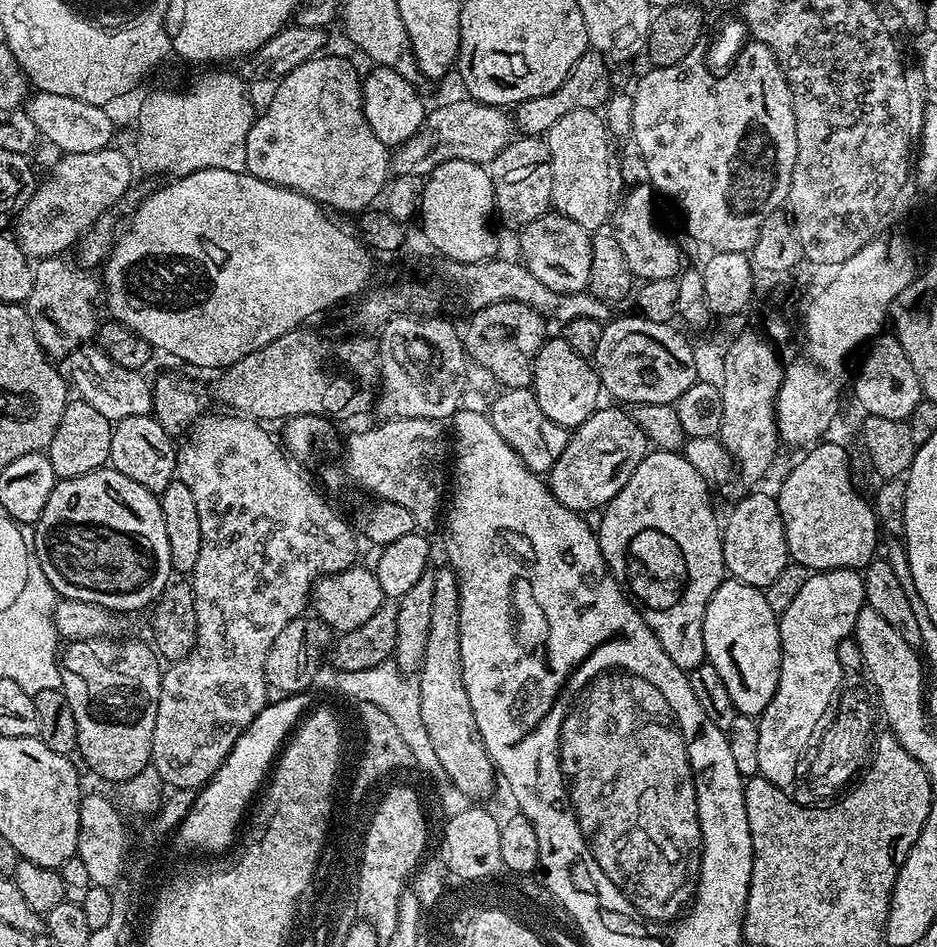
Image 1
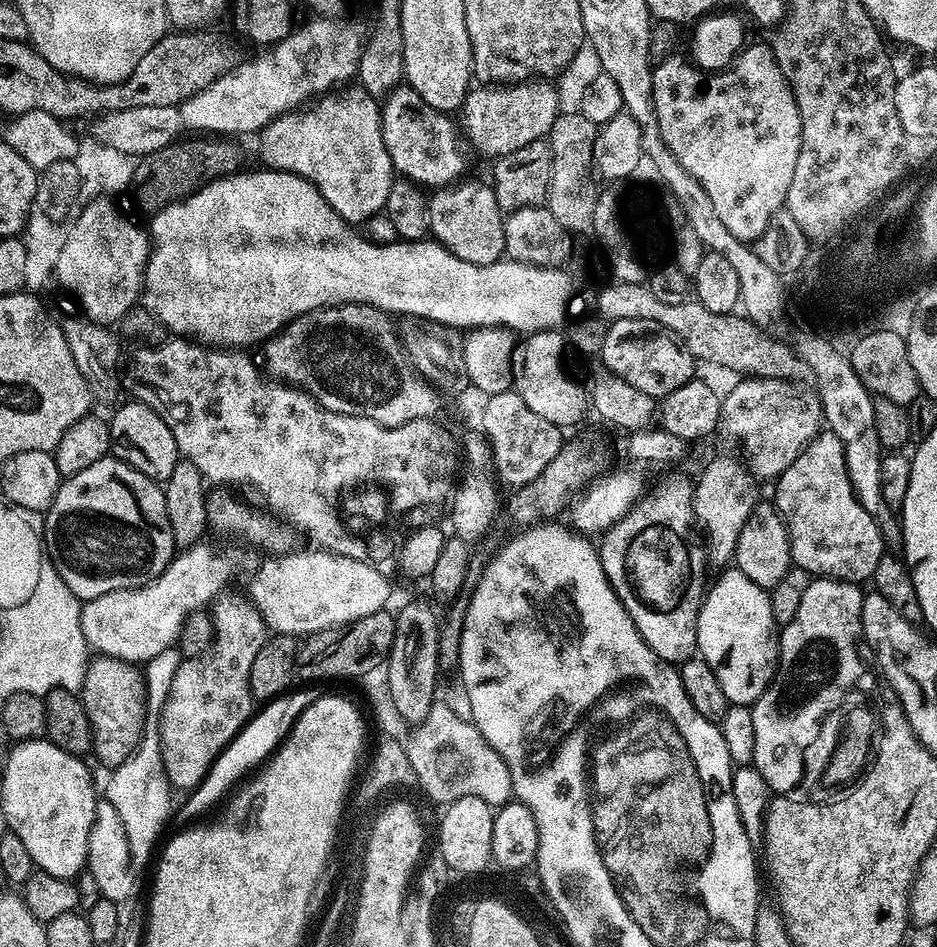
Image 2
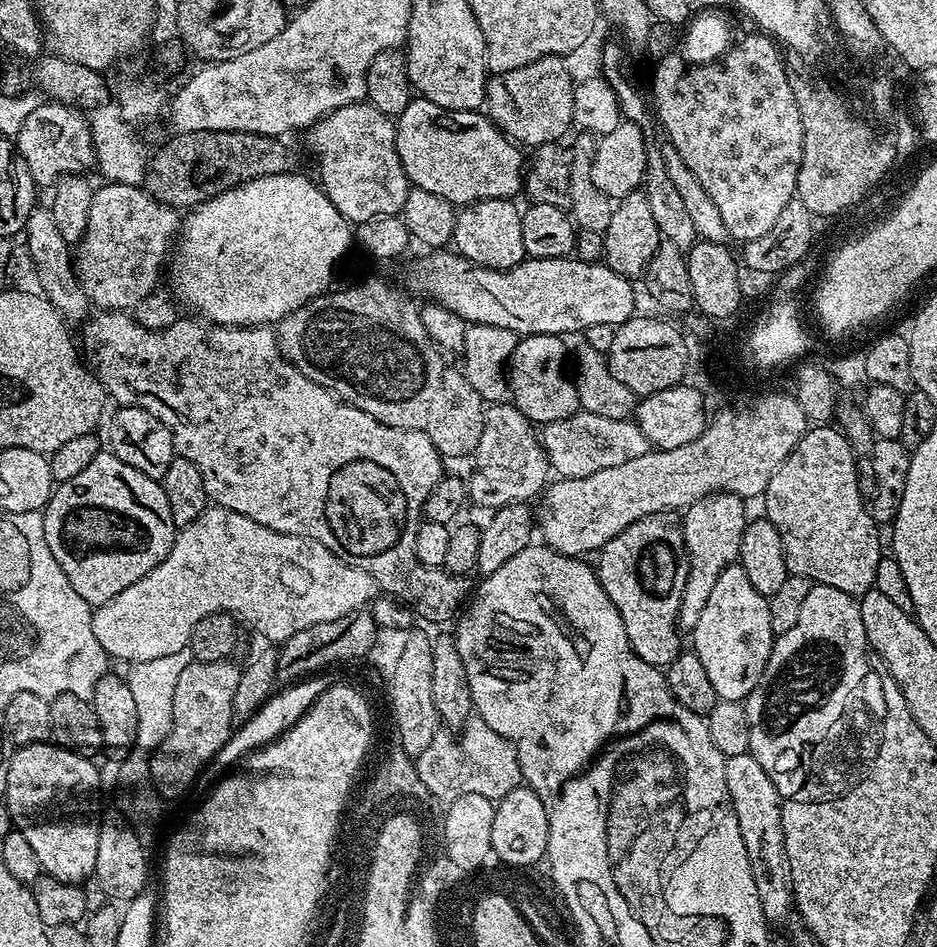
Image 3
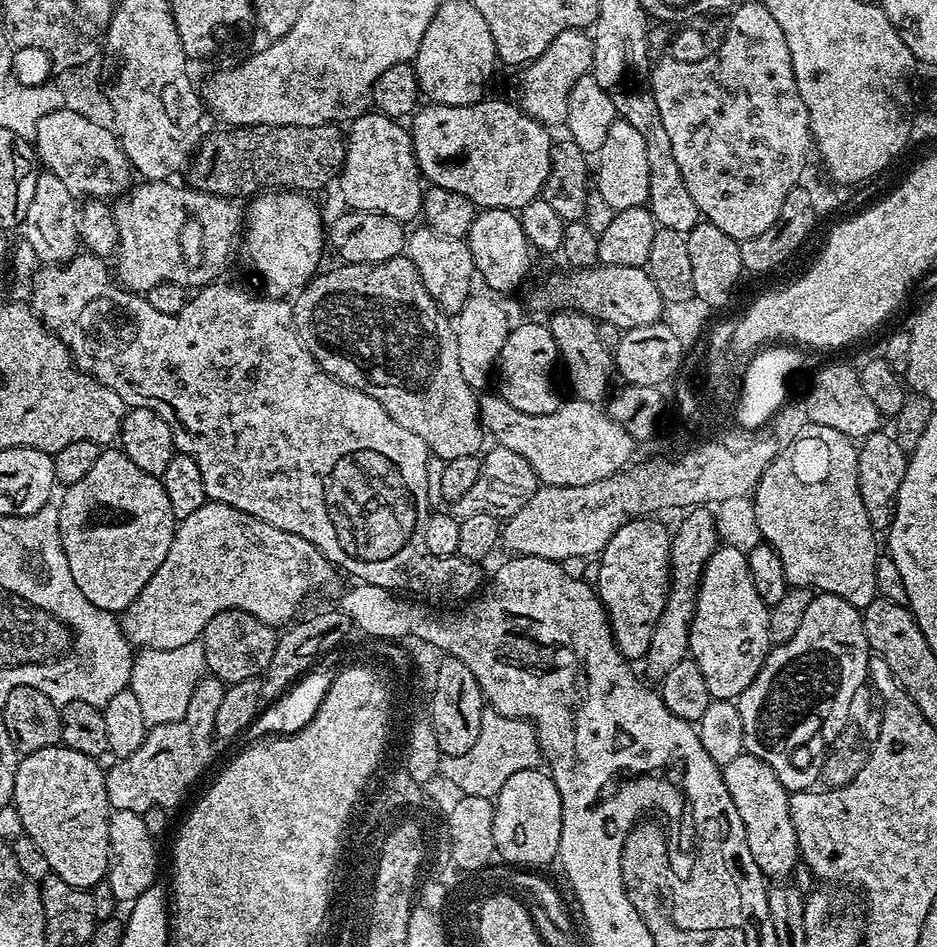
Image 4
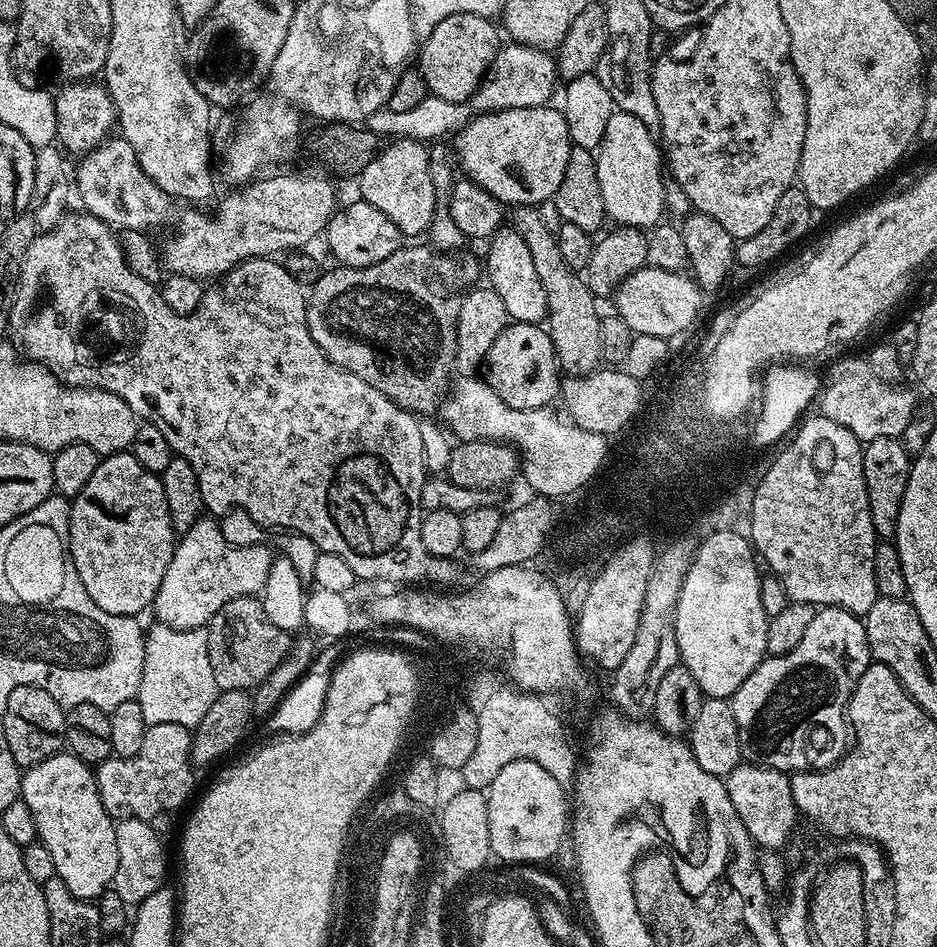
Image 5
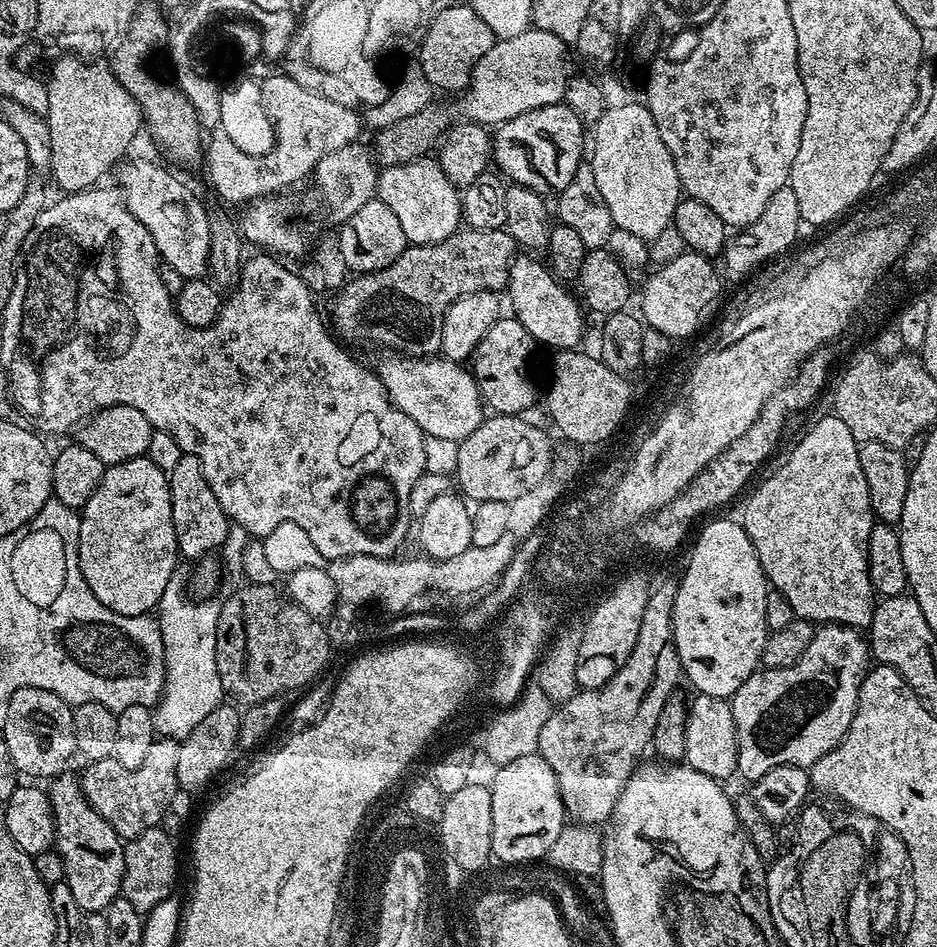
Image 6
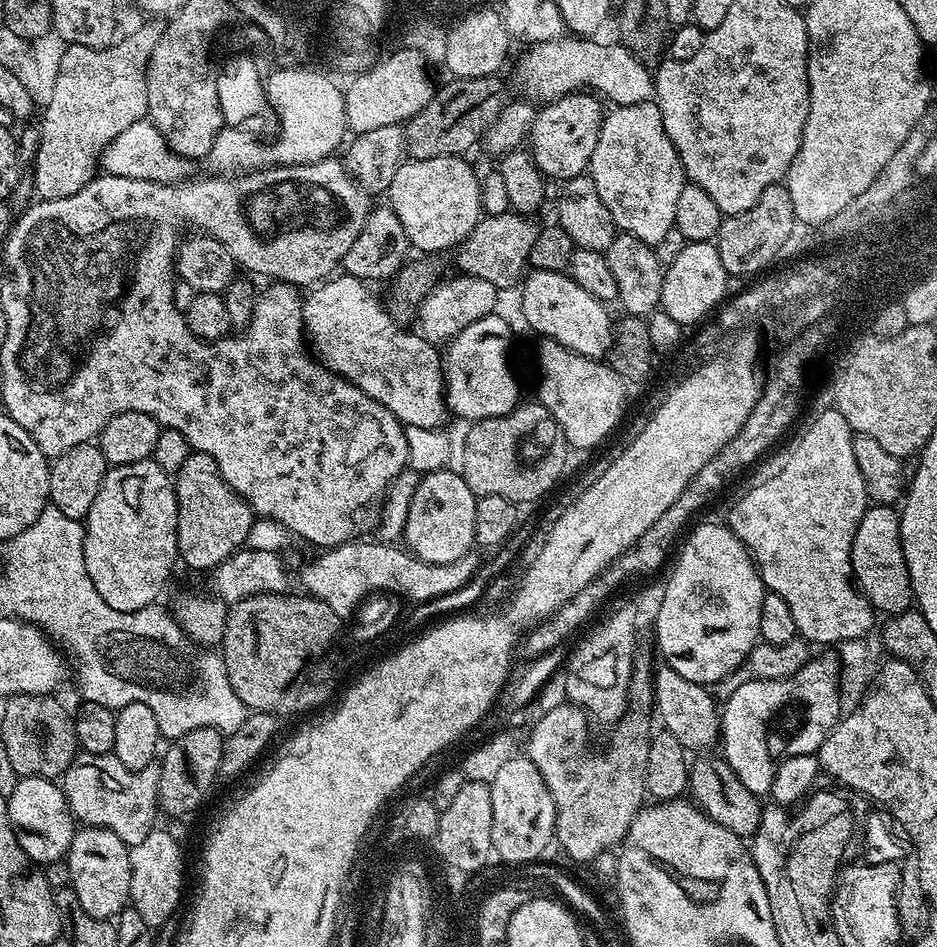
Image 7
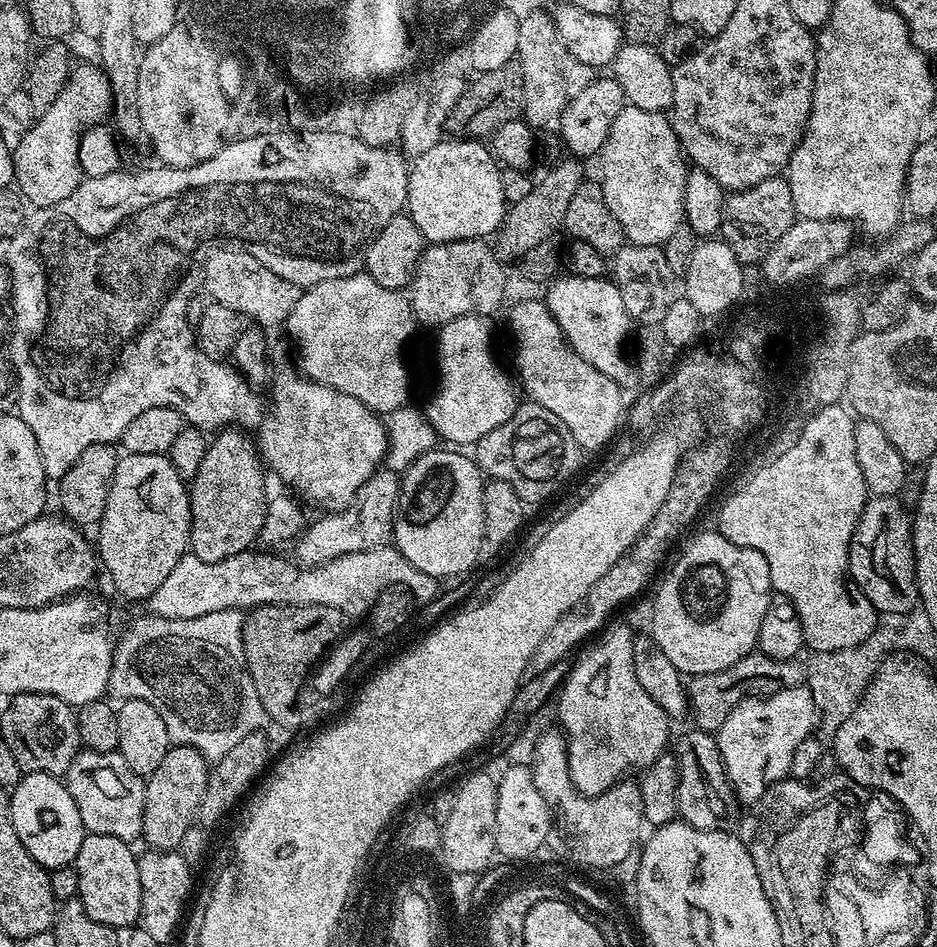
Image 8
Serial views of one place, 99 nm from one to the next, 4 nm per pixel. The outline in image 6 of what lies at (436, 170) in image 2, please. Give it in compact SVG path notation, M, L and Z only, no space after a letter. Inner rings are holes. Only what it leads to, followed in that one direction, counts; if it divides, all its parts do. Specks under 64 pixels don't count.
M565 102L542 106L538 110L518 114L518 118L510 118L495 129L494 135L491 137L491 159L494 164L497 164L495 167L511 183L521 184L541 194L549 194L548 192L558 194L566 186L570 186L570 178L574 178L578 166L585 159L584 129L586 129L586 124Z

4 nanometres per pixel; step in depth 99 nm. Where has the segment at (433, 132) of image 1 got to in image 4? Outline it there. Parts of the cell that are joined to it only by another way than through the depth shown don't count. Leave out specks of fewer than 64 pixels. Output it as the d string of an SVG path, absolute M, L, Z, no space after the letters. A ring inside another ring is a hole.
M583 28L562 30L538 58L529 64L523 65L520 76L520 89L517 90L515 99L518 107L530 118L545 126L552 124L563 125L567 118L570 90L578 78L591 73L592 70L592 37Z

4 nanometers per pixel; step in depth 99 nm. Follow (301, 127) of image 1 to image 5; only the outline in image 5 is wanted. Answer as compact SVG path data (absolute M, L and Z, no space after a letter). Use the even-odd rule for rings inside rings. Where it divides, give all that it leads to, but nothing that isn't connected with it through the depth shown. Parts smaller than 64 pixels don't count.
M396 138L385 143L374 159L360 171L359 180L359 195L370 206L378 206L378 210L382 210L382 214L398 226L401 237L420 238L427 233L434 218L435 188L430 182L428 148L421 141Z

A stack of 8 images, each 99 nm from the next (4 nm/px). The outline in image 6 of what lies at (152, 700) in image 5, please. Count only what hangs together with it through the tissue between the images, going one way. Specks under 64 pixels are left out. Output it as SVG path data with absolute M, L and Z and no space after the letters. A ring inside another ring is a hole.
M177 568L170 576L156 607L156 621L164 635L164 688L154 705L152 721L157 737L177 742L185 740L190 730L194 730L194 726L198 726L198 722L202 722L202 718L217 708L226 696L222 678L218 678L216 661L221 603L212 600L214 598L202 598L200 602L190 600L185 592L189 584L188 574L184 569Z

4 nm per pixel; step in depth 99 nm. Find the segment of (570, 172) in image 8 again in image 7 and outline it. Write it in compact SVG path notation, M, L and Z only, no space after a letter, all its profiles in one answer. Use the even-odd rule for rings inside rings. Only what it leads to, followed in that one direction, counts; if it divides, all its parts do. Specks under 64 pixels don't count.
M511 210L493 216L481 215L474 230L460 243L455 253L456 264L461 273L477 276L490 282L497 290L504 290L512 283L519 281L529 267L530 246L534 246L534 238L538 231L535 219Z

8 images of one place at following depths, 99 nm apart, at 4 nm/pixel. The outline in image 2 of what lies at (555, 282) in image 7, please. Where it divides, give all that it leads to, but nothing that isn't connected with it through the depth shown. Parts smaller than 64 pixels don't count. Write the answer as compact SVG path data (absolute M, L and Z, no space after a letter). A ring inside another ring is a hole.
M456 182L431 193L428 209L431 235L450 254L462 258L462 262L492 264L505 255L504 217L496 197L495 187L488 184L464 184Z

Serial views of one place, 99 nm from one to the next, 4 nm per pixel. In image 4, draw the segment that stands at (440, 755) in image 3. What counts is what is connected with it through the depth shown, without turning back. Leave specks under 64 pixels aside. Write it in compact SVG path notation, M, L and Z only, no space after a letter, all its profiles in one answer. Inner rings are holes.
M488 710L481 718L481 733L474 746L464 754L443 757L439 775L445 776L457 788L457 793L495 798L510 774L518 774L518 770L527 768L540 768L541 764L540 743L530 721L499 716L497 712Z

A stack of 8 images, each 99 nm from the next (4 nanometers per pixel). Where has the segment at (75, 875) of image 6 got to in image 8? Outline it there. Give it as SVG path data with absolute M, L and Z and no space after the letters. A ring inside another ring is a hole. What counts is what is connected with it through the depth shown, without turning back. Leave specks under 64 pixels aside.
M106 834L85 835L82 850L76 855L78 898L86 906L86 914L94 922L102 922L117 930L131 929L139 921L142 910L142 882L138 878L140 865L133 845Z

